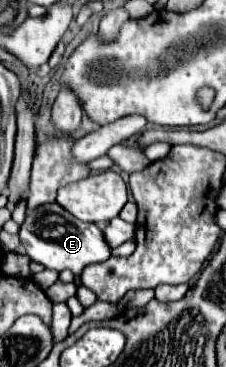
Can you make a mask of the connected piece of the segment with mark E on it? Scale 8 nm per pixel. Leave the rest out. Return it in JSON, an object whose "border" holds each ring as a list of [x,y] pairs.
{"border":[[[46,203],[34,211],[28,211],[24,223],[20,225],[18,237],[24,247],[24,253],[32,261],[54,271],[70,269],[74,275],[80,275],[86,265],[100,263],[110,257],[110,247],[106,245],[102,231],[94,223],[84,223],[76,219],[58,203]]]}

